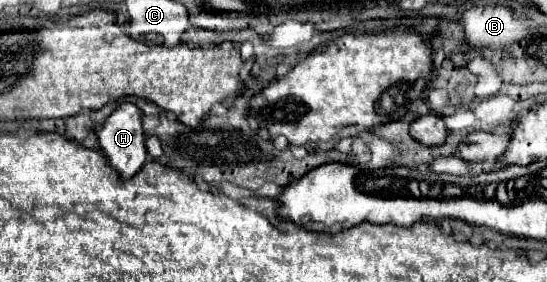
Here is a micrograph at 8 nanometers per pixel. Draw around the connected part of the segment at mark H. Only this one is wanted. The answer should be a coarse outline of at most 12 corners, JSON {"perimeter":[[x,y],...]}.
{"perimeter":[[120,107],[98,131],[122,181],[148,161],[142,113]]}

